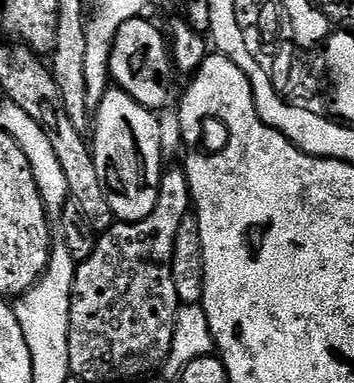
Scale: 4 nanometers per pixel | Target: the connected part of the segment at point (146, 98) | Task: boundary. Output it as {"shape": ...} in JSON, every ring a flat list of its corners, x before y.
{"shape":[[147,18,127,21,113,40,109,56,109,77,115,87,132,95,144,108,159,110,169,103,168,69,173,69,172,57,166,36,159,32]]}

